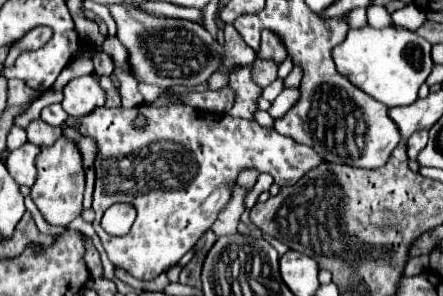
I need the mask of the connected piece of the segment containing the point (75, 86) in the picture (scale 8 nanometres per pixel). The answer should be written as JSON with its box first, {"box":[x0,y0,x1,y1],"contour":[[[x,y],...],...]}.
{"box":[62,74,106,116],"contour":[[[94,74],[78,76],[78,78],[70,80],[64,88],[62,106],[70,116],[88,114],[94,108],[104,106],[104,102],[106,102],[106,92],[102,90],[102,86],[94,78]]]}

